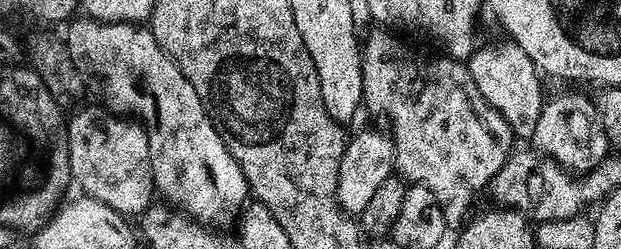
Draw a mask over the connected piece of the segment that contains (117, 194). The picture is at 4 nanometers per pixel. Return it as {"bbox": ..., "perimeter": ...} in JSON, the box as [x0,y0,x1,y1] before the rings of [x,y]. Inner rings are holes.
{"bbox":[68,105,156,216],"perimeter":[[[105,105],[86,106],[68,118],[68,149],[70,152],[70,177],[87,198],[100,200],[116,212],[127,216],[141,216],[155,205],[156,191],[150,167],[150,136],[145,125],[129,122],[129,117],[111,112]]]}

